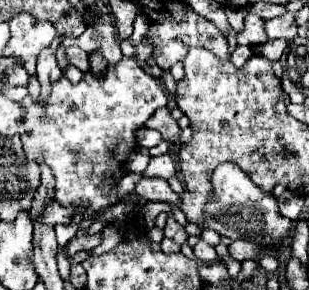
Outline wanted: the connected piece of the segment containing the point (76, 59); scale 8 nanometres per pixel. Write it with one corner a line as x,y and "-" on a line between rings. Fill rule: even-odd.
79,47
67,49
67,61
69,61
69,65
75,65
81,71
89,71
89,55

